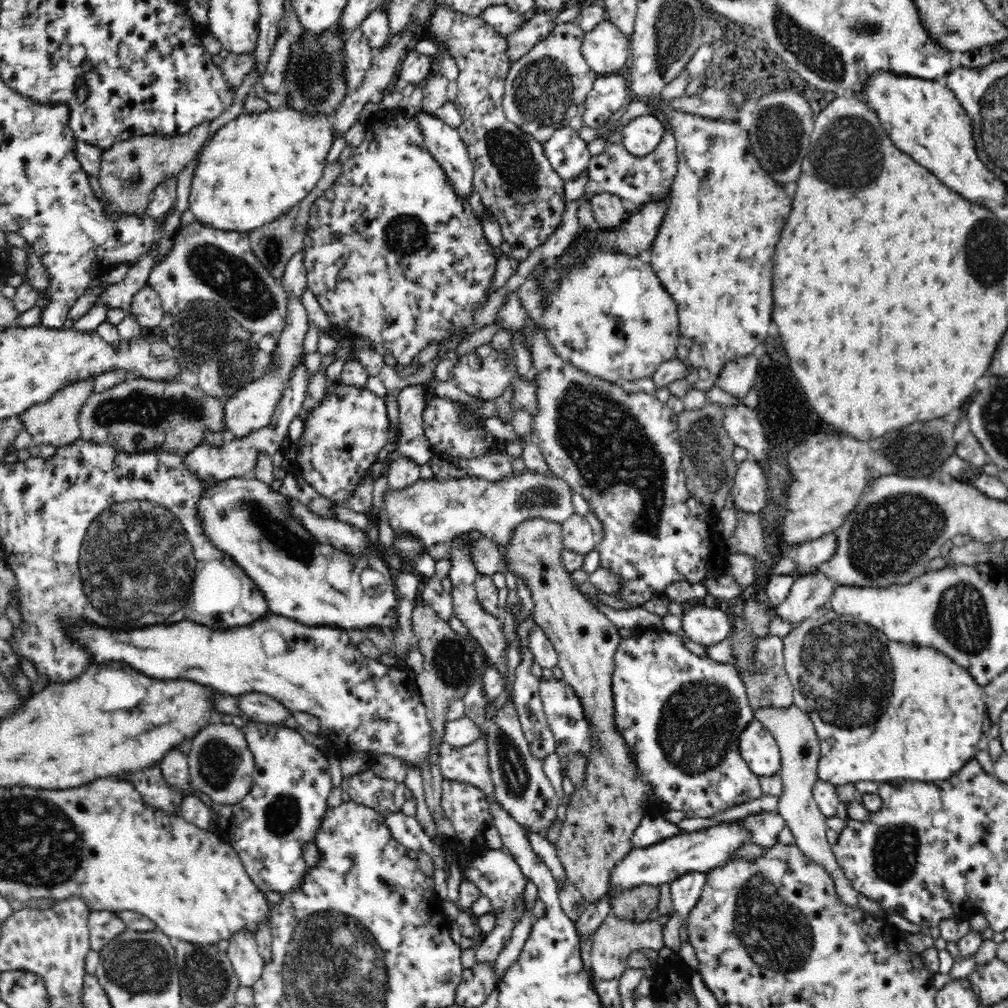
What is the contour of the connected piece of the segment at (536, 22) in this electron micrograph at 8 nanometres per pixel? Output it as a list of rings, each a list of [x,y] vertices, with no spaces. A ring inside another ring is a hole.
[[[537,11],[529,15],[526,24],[508,35],[510,59],[513,61],[526,56],[532,48],[536,47],[546,36],[554,32],[558,22],[554,22],[552,14],[549,12]]]

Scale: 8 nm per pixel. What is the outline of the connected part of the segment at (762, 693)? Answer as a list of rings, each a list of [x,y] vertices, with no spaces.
[[[768,636],[759,640],[757,657],[762,662],[762,671],[754,676],[742,676],[753,709],[772,704],[784,708],[794,703],[790,681],[785,673],[783,638]]]

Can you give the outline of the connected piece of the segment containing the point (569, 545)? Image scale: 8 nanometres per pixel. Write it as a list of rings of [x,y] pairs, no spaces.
[[[574,513],[562,522],[562,536],[566,549],[585,555],[594,550],[598,542],[594,527],[585,516]]]

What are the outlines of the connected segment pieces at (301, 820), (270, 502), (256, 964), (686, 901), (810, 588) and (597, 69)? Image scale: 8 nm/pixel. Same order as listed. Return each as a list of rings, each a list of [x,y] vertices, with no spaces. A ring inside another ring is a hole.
[[[250,721],[242,727],[242,731],[245,732],[246,740],[248,741],[250,751],[252,751],[255,760],[255,771],[253,772],[253,783],[248,794],[239,800],[236,804],[223,805],[222,809],[218,812],[217,830],[219,836],[228,841],[233,846],[238,855],[242,857],[242,863],[248,871],[250,878],[261,888],[264,892],[279,892],[286,894],[286,892],[297,891],[298,888],[302,888],[304,884],[304,878],[308,876],[308,866],[304,862],[302,852],[304,852],[304,846],[308,842],[315,842],[317,840],[318,831],[320,831],[322,820],[328,810],[328,796],[332,792],[332,775],[330,774],[330,762],[328,761],[329,755],[322,749],[317,748],[311,743],[306,742],[302,737],[299,729],[292,729],[289,727],[280,728],[279,726],[272,726],[270,724],[264,724],[262,722]]]
[[[234,477],[226,480],[216,481],[215,483],[208,485],[206,494],[205,496],[202,496],[201,504],[198,506],[198,513],[200,513],[200,517],[204,519],[204,532],[206,532],[206,535],[210,535],[210,539],[213,540],[213,543],[216,545],[216,547],[230,554],[232,559],[237,562],[238,566],[240,566],[244,572],[246,572],[246,575],[250,577],[258,586],[258,589],[262,592],[264,599],[266,599],[269,612],[272,612],[276,615],[285,616],[286,619],[294,620],[299,624],[305,625],[306,627],[331,627],[346,632],[359,631],[362,633],[366,633],[372,629],[372,631],[376,630],[378,633],[384,633],[384,635],[388,633],[388,637],[394,636],[394,634],[397,632],[397,629],[399,628],[398,616],[400,616],[400,611],[398,611],[399,603],[398,598],[396,597],[396,576],[392,576],[392,569],[385,560],[385,556],[382,554],[380,528],[378,528],[380,514],[378,514],[378,510],[376,510],[376,508],[374,508],[374,510],[368,509],[365,512],[366,518],[368,518],[368,522],[370,522],[370,526],[368,526],[368,530],[364,532],[365,543],[363,544],[361,552],[358,556],[355,556],[352,553],[340,551],[328,544],[318,542],[309,532],[306,532],[305,528],[301,527],[301,524],[297,523],[295,518],[291,518],[291,516],[287,514],[285,495],[281,494],[279,491],[276,492],[275,490],[272,490],[269,484],[266,484],[265,482],[262,482],[254,477]],[[367,566],[374,566],[374,568],[382,568],[382,570],[384,570],[384,574],[386,574],[386,578],[388,578],[386,592],[382,592],[382,594],[368,594],[368,592],[362,588],[362,584],[360,584],[360,577],[363,573],[363,570],[366,569]]]
[[[242,932],[241,935],[229,939],[226,953],[234,974],[237,976],[239,986],[254,988],[254,984],[264,975],[265,966],[254,935]]]
[[[688,872],[668,884],[671,893],[673,909],[668,922],[663,926],[665,946],[677,953],[682,946],[680,928],[687,921],[687,916],[700,898],[706,875],[702,872]]]
[[[819,570],[797,576],[789,596],[774,608],[774,612],[788,623],[799,625],[807,617],[814,616],[818,608],[829,606],[838,586],[838,582]]]
[[[604,20],[584,34],[582,55],[597,76],[626,73],[631,57],[630,41],[617,26]]]

